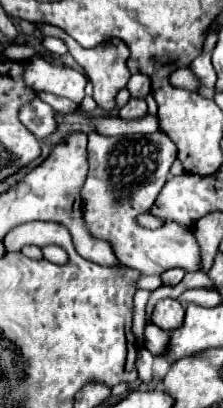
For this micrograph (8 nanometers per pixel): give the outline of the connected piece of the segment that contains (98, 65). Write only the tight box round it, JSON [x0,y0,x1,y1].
[39,24,131,114]

